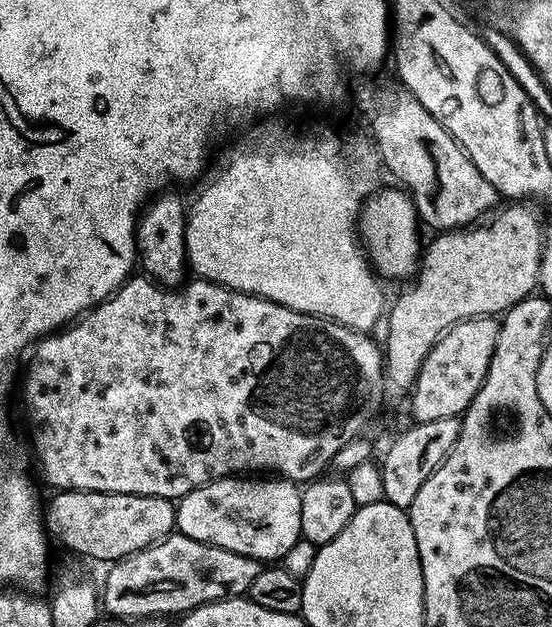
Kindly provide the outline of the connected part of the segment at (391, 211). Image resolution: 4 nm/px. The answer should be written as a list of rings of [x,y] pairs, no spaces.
[[[404,190],[377,191],[364,200],[359,212],[359,239],[376,274],[382,280],[405,279],[416,272],[419,256],[423,251],[423,239],[417,236],[419,220],[413,201]]]

